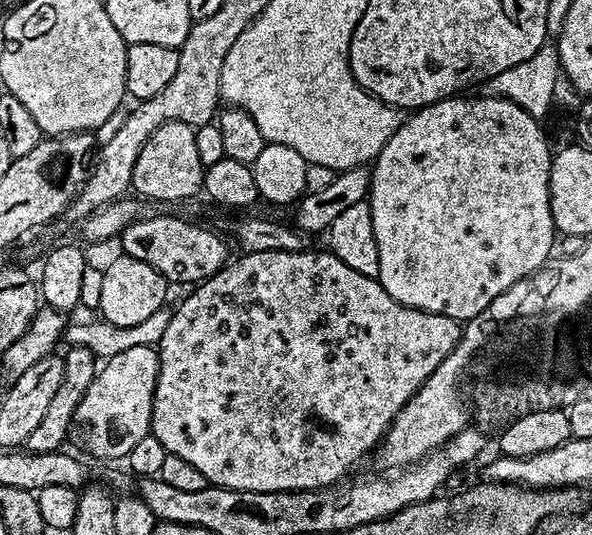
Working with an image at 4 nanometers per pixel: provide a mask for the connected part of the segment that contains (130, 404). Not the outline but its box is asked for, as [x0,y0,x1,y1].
[74,346,160,459]

